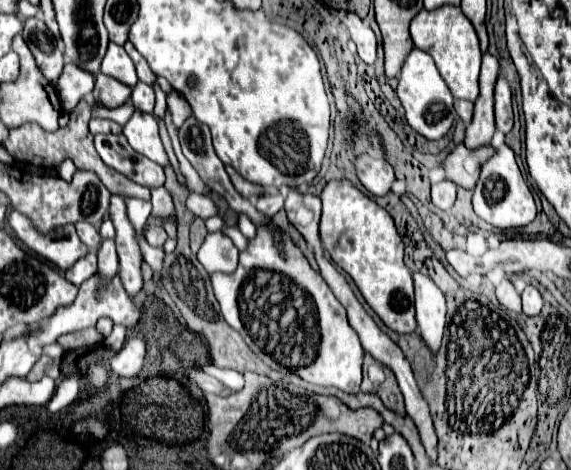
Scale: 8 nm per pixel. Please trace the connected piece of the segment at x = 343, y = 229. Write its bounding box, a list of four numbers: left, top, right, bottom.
[320,179,416,333]

